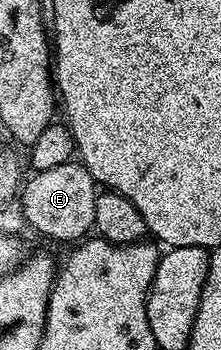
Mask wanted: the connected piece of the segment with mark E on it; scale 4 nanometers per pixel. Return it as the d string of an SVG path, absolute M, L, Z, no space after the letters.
M69 161L54 165L54 169L37 171L31 177L33 179L23 184L18 195L23 222L48 239L83 240L94 227L94 205L98 194L98 184L84 164Z

